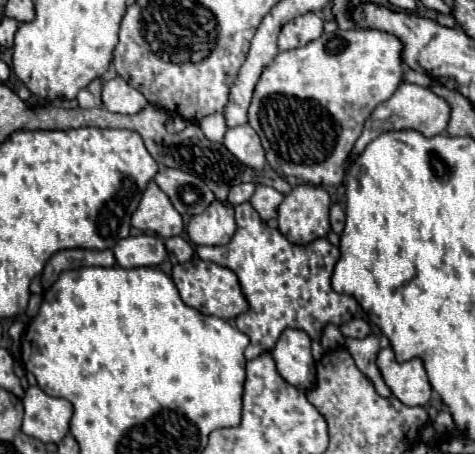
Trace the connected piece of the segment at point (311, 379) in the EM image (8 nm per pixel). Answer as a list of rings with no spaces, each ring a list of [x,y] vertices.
[[[284,330],[272,350],[276,368],[288,384],[308,390],[316,384],[316,364],[310,352],[310,338],[302,330]]]

